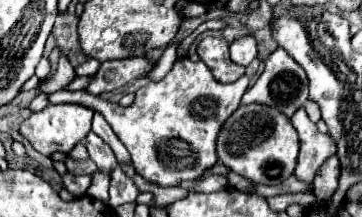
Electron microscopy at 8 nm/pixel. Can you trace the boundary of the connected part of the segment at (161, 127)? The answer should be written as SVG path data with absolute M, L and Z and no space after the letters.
M188 58L174 62L172 70L156 84L146 84L136 92L132 106L122 107L114 102L90 96L86 90L60 90L48 96L50 104L84 104L104 114L116 136L130 152L136 172L158 186L178 186L180 180L196 180L206 168L214 166L218 156L214 150L216 136L226 118L240 106L240 98L248 90L248 76L236 82L216 82L204 62L192 64Z

